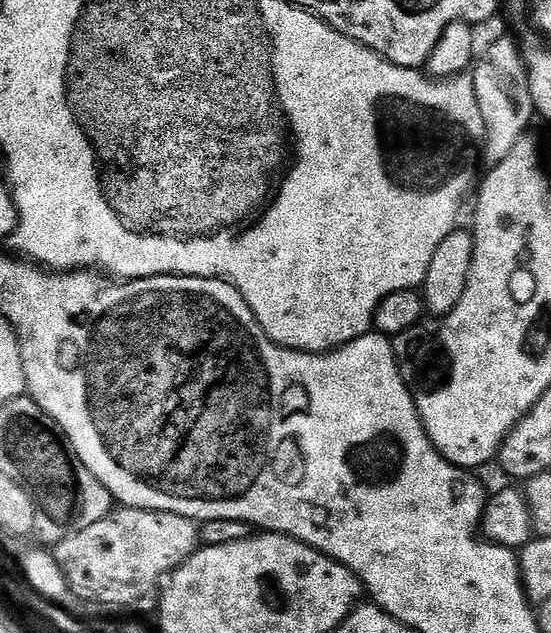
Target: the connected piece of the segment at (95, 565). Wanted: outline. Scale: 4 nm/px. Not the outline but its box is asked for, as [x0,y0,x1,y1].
[54,507,200,610]

